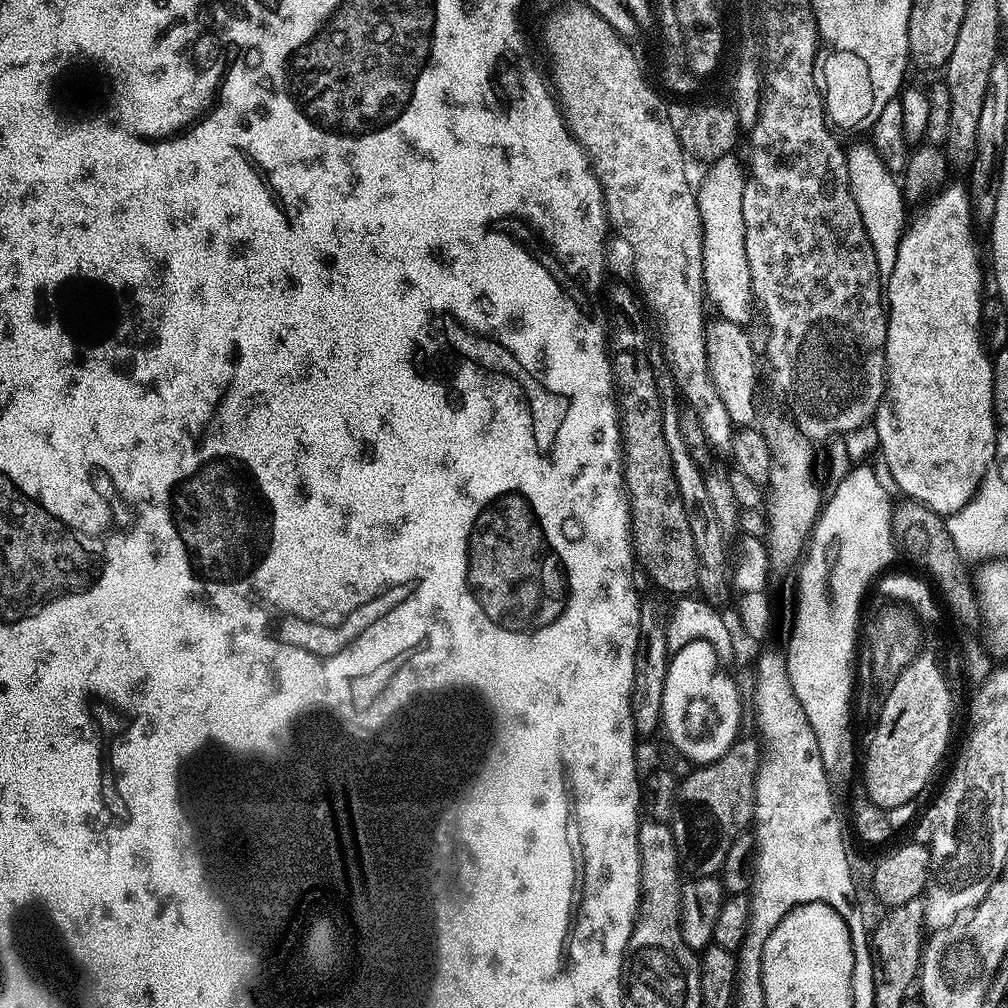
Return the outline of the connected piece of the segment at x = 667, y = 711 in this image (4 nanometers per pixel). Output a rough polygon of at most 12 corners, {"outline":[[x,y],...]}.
{"outline":[[710,642],[671,653],[662,728],[693,765],[735,740],[741,703]]}

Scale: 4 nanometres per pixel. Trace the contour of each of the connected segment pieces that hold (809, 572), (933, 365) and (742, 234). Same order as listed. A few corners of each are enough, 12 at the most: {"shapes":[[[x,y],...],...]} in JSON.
{"shapes":[[[868,466],[806,544],[788,681],[833,781],[852,772],[860,599],[898,552]],[[941,187],[886,282],[893,482],[939,514],[997,456],[974,211]],[[724,156],[695,191],[707,303],[726,322],[754,312],[742,194]]]}

